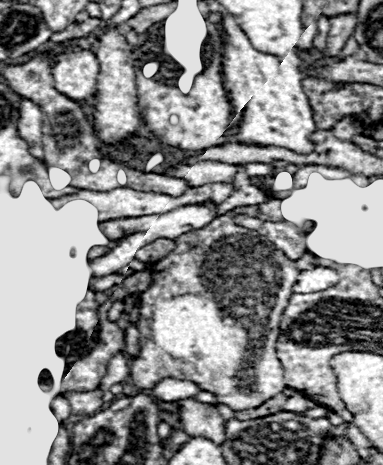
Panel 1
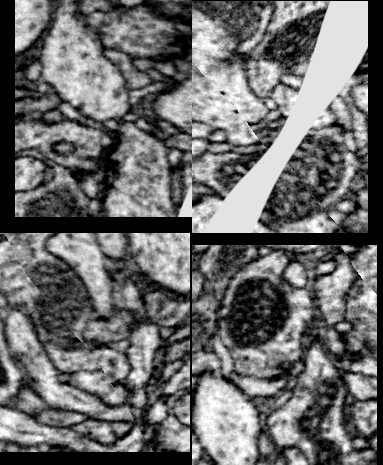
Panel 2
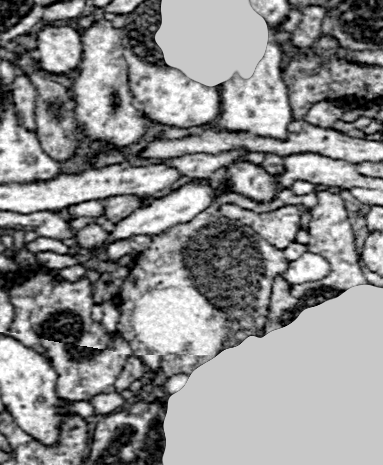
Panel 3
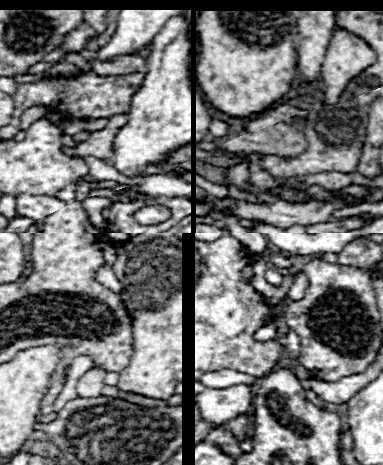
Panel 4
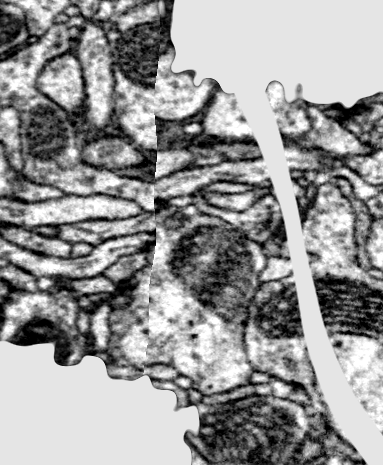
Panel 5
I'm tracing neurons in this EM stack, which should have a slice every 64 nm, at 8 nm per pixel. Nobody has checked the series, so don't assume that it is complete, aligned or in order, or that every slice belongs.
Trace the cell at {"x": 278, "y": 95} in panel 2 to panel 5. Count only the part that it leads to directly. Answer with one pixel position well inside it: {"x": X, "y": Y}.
{"x": 282, "y": 388}

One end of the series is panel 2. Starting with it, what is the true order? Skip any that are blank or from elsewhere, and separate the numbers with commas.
2, 4, 5, 1, 3

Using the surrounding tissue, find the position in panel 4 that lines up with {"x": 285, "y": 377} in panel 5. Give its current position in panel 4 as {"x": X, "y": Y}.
{"x": 85, "y": 381}

